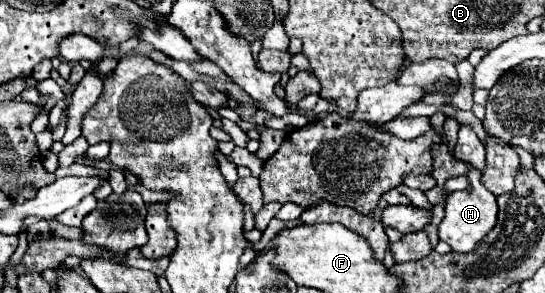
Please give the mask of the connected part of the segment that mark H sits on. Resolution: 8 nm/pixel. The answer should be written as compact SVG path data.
M469 165L469 173L465 175L471 181L471 189L455 191L447 197L445 217L439 223L439 239L445 241L455 253L469 253L497 223L497 197L481 185L481 171Z

